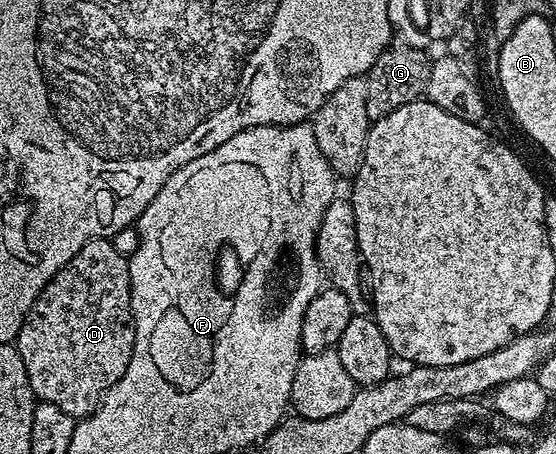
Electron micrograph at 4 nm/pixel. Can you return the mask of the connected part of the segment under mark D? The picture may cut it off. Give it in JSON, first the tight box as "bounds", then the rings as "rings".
{"bounds":[16,237,134,419],"rings":[[[105,237],[94,238],[46,284],[44,291],[40,291],[36,303],[32,303],[32,307],[20,327],[16,338],[16,348],[20,359],[24,359],[24,371],[28,371],[28,383],[38,401],[56,403],[56,407],[60,407],[60,411],[68,411],[68,415],[72,415],[75,419],[89,417],[97,410],[103,395],[122,378],[124,371],[128,371],[128,363],[132,359],[132,351],[134,350],[134,312],[130,298],[130,262],[123,253],[116,251],[113,240]]]}

